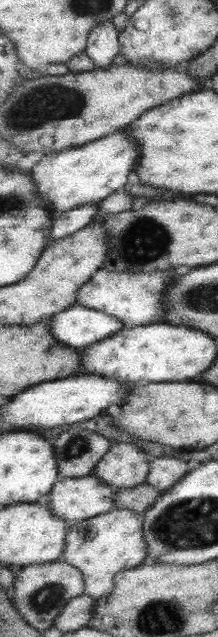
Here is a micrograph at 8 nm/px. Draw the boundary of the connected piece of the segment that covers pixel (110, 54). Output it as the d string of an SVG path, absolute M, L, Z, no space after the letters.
M111 20L97 24L89 34L85 50L98 68L110 68L114 57L120 56L119 31Z

